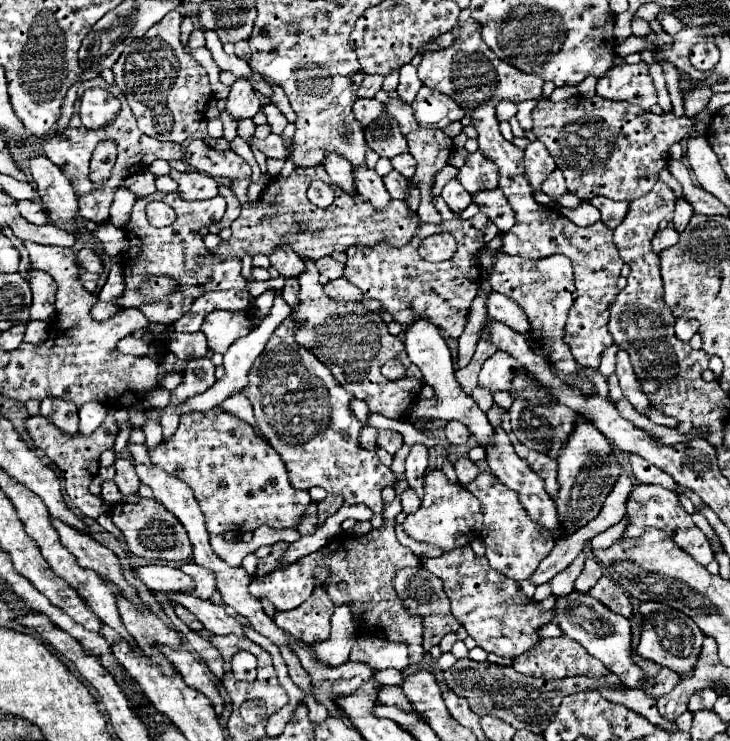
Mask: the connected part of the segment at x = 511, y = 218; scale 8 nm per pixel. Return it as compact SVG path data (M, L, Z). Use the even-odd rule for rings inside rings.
M495 188L495 190L481 190L473 196L473 202L479 206L479 210L497 224L501 232L507 232L515 224L515 214L505 198L505 194Z

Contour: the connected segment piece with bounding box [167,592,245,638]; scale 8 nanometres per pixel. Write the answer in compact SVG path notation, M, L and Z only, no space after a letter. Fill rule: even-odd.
M169 592L167 596L171 596L171 600L175 600L175 604L181 604L189 612L193 612L209 632L219 634L219 636L235 634L239 638L245 638L243 626L233 616L229 616L221 606L215 606L209 600L201 600L191 594L183 594L183 592Z

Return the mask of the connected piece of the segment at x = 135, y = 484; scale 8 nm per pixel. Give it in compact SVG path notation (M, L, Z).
M115 460L115 482L121 490L121 494L127 498L131 494L137 494L139 486L141 486L141 480L133 468L133 464L129 460Z

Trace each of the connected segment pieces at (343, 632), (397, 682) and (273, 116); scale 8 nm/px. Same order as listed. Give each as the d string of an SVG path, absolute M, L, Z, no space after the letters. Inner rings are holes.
M339 606L335 608L331 617L329 640L325 640L323 644L313 644L311 648L321 662L339 666L345 660L349 660L349 652L351 652L355 636L357 636L357 630L351 620L351 610L347 606Z
M388 668L382 671L377 671L373 675L372 680L379 680L379 682L383 682L385 685L401 686L404 678L405 677L402 675L401 671L394 668Z
M265 104L263 108L263 114L267 116L267 124L271 126L271 130L273 130L273 134L281 134L283 132L283 128L287 126L287 118L281 114L281 110L275 106L275 104Z

